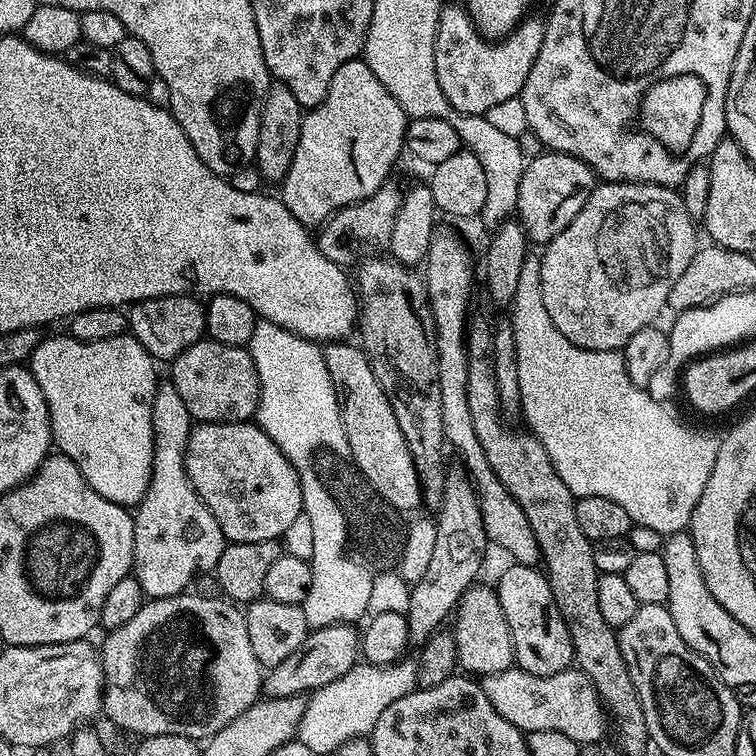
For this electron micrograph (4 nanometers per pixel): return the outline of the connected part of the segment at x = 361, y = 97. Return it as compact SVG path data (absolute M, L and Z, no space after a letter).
M363 58L340 64L338 70L334 70L334 78L330 78L330 90L324 101L317 108L307 109L300 121L296 153L282 181L282 199L290 214L294 214L294 218L305 226L320 226L347 204L356 204L373 196L379 188L389 183L391 176L388 175L400 151L405 151L409 119L402 106L398 106L394 94L390 94L390 90L378 82L378 74L370 70Z

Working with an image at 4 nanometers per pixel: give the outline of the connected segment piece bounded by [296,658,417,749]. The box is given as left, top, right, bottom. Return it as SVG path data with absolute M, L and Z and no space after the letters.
M404 658L392 665L357 663L341 679L311 693L298 726L297 739L310 749L312 744L308 744L308 736L348 736L352 740L371 735L382 711L398 698L415 691L416 664L409 660Z

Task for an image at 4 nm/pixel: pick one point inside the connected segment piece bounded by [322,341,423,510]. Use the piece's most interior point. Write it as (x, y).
(376, 446)

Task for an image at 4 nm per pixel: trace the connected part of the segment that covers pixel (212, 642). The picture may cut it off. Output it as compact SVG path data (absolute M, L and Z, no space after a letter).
M167 596L161 600L149 599L140 607L138 614L126 622L126 626L118 626L107 633L104 640L104 648L99 649L100 665L104 668L104 707L103 715L108 715L108 720L112 724L117 724L120 728L125 728L128 732L133 732L136 738L146 736L157 736L158 734L178 734L179 736L189 736L191 740L200 742L205 738L212 737L216 732L222 730L228 723L238 718L240 714L247 710L252 704L261 699L262 696L262 669L258 658L254 658L254 650L250 647L250 634L246 634L246 622L243 611L236 606L228 606L223 612L216 605L216 600L212 596Z

